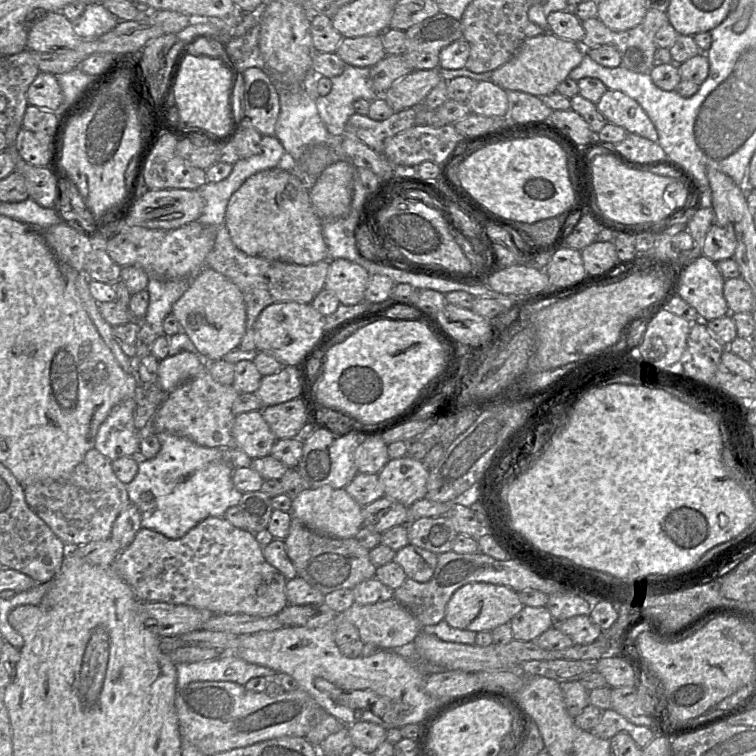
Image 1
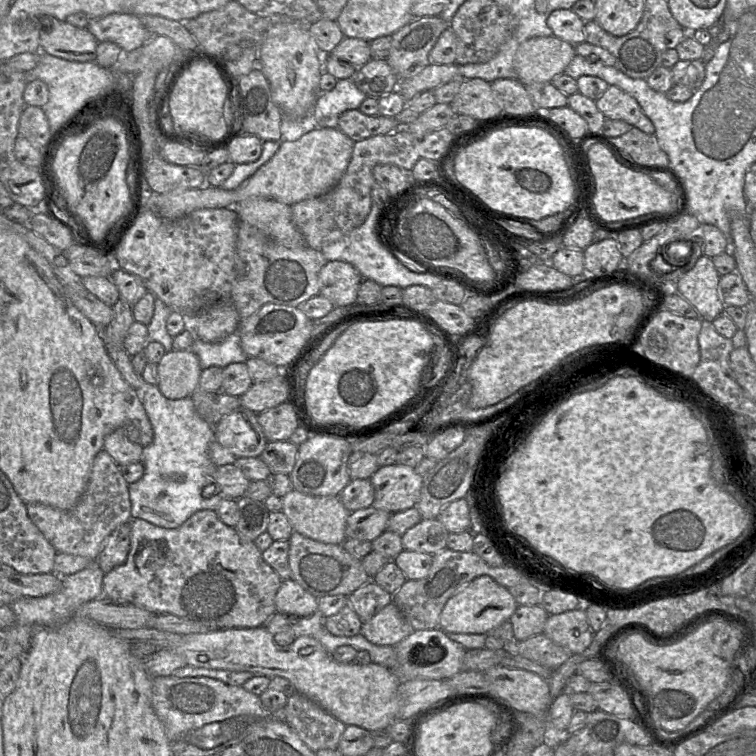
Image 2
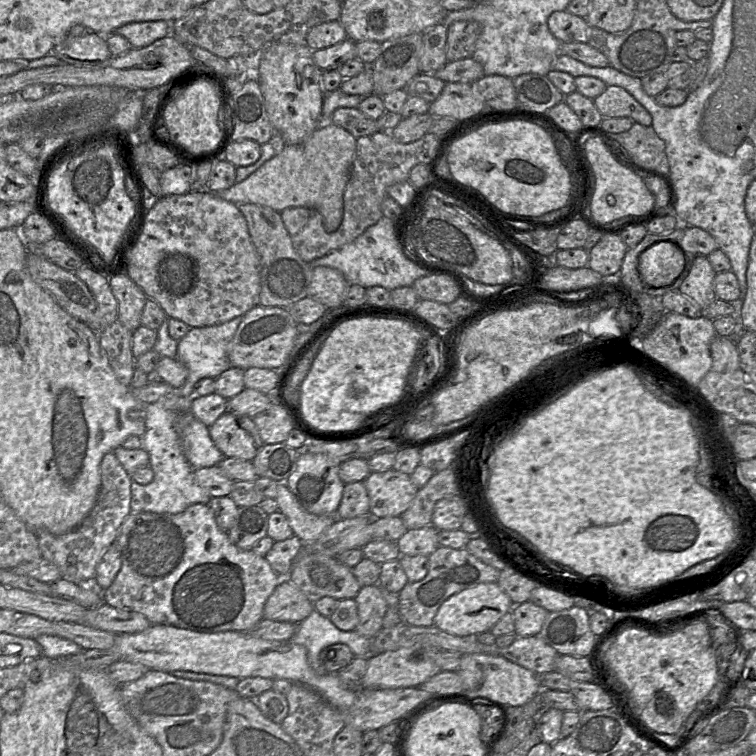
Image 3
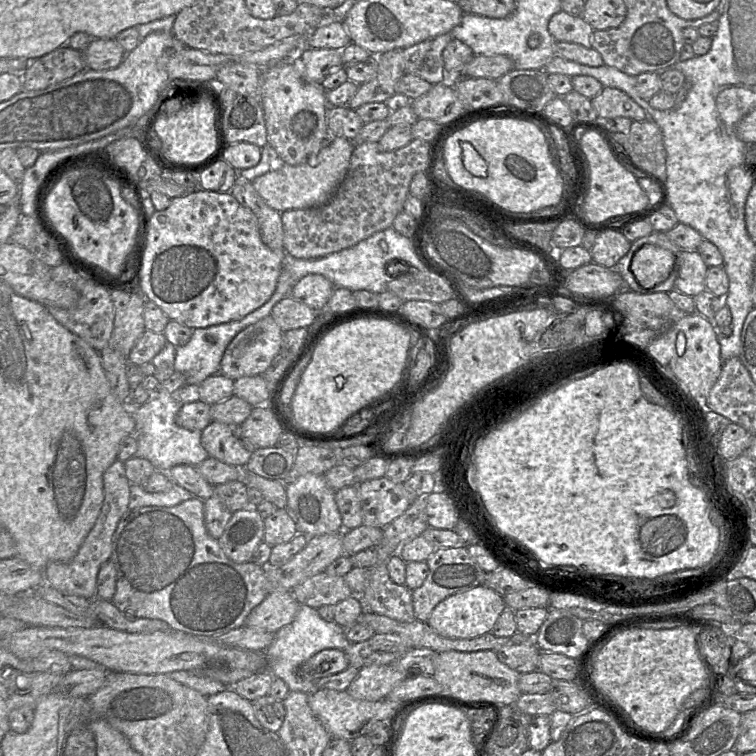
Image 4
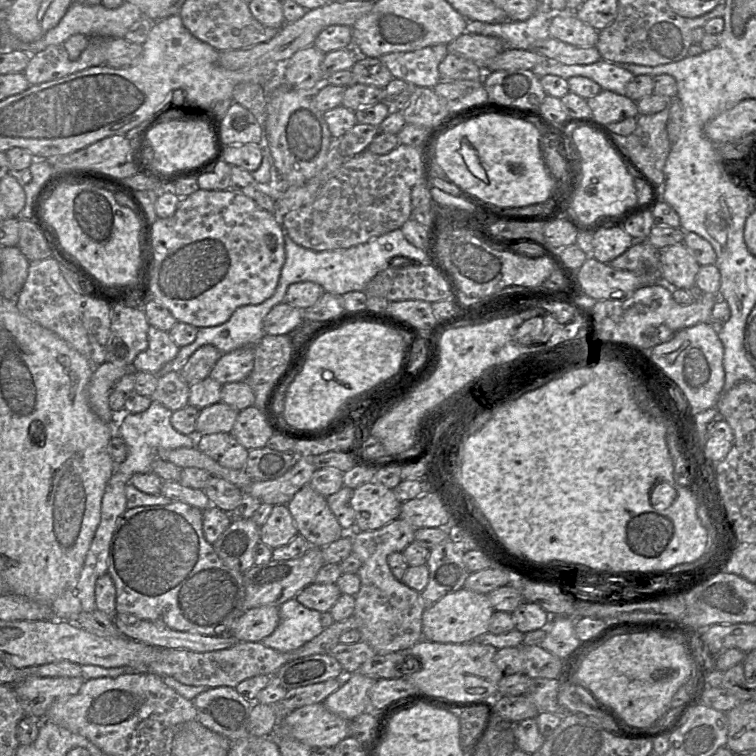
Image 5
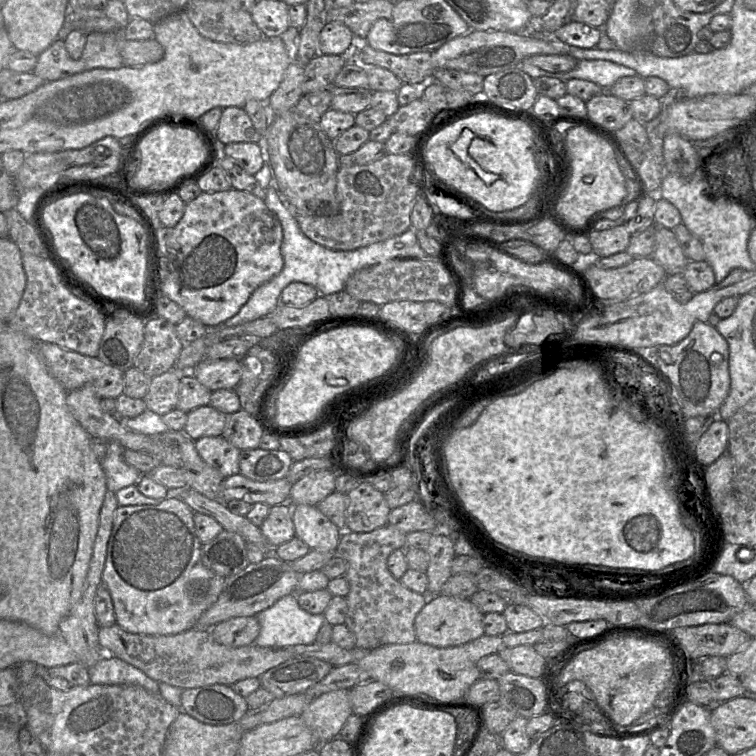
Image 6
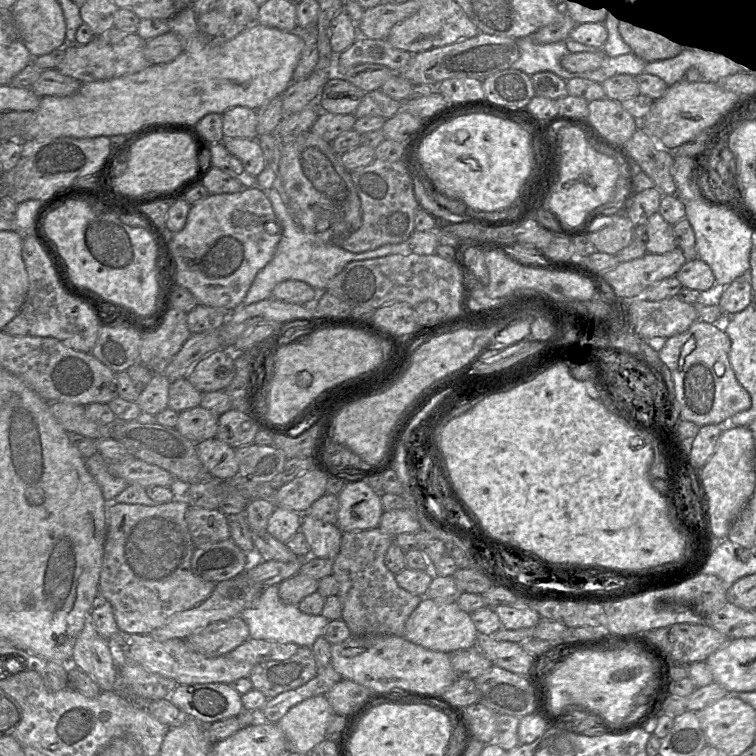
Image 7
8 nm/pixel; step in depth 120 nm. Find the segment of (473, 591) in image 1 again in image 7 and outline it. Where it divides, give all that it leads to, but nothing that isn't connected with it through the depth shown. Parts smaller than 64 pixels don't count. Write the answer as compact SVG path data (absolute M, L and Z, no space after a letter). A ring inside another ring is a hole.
M423 597L411 613L404 627L404 638L412 643L434 651L454 653L458 650L476 646L479 633L472 621L471 614L463 611L457 602L436 601Z

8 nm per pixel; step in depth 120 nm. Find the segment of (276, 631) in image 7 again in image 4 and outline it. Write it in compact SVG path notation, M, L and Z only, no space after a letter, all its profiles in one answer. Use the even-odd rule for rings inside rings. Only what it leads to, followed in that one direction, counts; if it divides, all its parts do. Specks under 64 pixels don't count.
M300 605L293 622L282 627L275 633L274 641L265 651L268 670L275 678L282 679L288 685L290 691L314 694L323 689L315 685L315 681L320 681L323 678L304 682L296 677L296 668L320 651L326 649L346 651L352 644L355 643L351 643L346 638L346 629L337 625L334 621L327 622L323 620L317 609L307 605Z

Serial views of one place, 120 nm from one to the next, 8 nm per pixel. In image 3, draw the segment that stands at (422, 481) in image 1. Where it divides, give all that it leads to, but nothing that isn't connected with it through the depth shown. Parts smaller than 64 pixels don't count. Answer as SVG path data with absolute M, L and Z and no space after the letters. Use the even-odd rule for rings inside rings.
M394 469L371 472L363 482L369 497L369 516L375 519L401 516L418 491L410 475Z

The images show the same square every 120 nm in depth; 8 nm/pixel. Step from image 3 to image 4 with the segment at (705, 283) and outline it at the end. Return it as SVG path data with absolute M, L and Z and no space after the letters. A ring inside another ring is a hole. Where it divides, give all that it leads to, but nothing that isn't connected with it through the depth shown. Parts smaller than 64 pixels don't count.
M680 250L680 268L674 289L694 297L704 291L708 266L697 250Z

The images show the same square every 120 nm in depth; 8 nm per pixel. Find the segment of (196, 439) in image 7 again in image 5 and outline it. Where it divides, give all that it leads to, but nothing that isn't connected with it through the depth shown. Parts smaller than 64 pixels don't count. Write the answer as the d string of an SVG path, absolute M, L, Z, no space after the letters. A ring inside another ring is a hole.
M221 401L200 409L196 420L196 436L218 432L230 433L238 412Z

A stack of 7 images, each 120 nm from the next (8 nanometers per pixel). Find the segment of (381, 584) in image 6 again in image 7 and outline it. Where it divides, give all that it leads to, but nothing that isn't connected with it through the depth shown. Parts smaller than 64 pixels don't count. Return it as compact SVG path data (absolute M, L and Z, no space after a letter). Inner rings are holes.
M379 528L344 532L340 551L333 560L332 574L339 584L338 597L342 602L342 617L351 634L394 635L404 637L407 619L422 601L422 596L414 595L401 588L384 564L385 554L394 543L394 537Z

